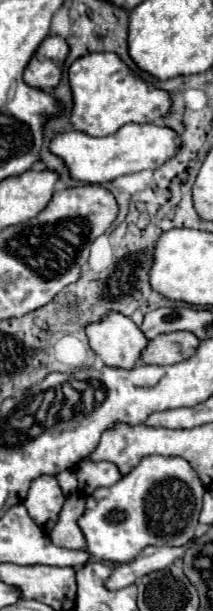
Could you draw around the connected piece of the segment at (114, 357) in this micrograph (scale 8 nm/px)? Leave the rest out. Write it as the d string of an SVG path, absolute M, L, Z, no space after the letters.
M112 313L104 321L88 325L86 335L94 353L108 365L118 369L132 369L142 361L142 351L148 345L144 333L132 323L132 319Z

